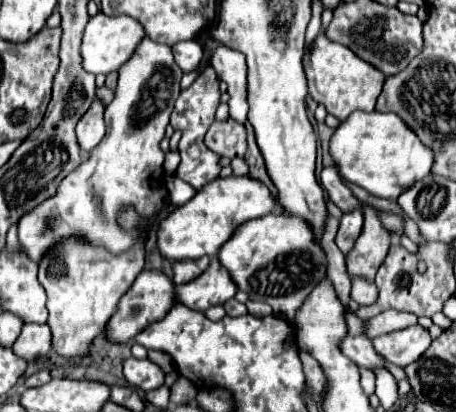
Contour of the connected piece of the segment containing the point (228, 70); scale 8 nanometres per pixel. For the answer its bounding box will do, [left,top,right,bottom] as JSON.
[210,43,248,123]

